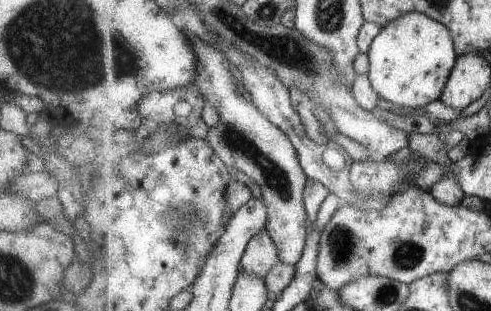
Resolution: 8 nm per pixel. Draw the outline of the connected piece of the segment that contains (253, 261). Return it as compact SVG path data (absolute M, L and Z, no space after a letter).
M265 229L252 237L247 244L241 267L250 274L264 279L267 272L279 262L278 249Z

